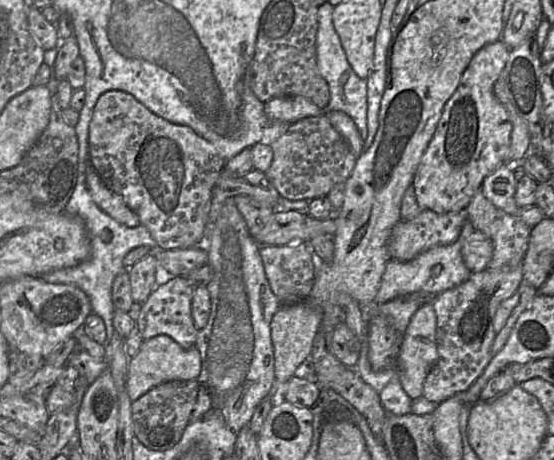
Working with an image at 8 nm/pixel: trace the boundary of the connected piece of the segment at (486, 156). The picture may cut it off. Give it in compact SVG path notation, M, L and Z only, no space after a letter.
M501 38L479 50L463 73L457 90L445 104L436 131L412 182L421 209L436 213L465 210L481 188L483 180L508 161L513 126L507 110L494 96L493 88L506 66L510 50Z

